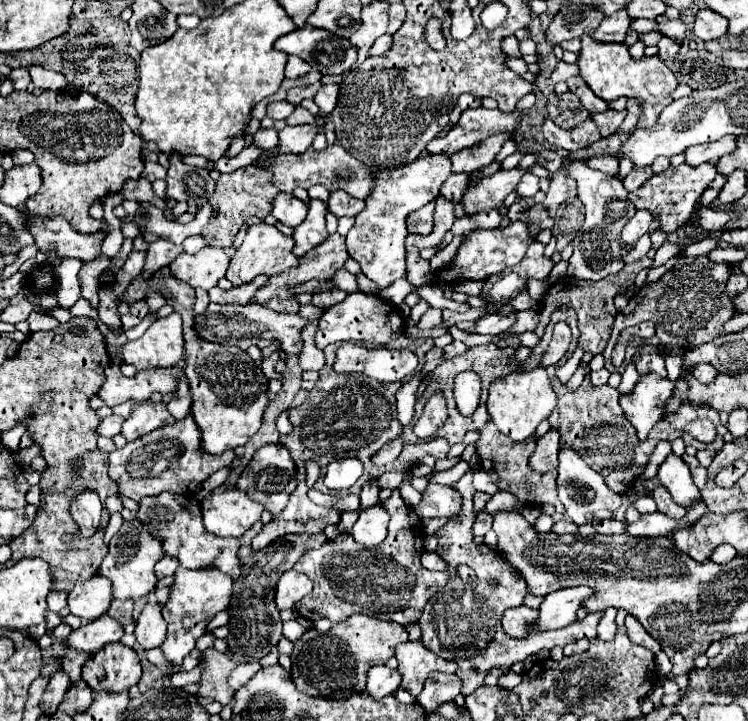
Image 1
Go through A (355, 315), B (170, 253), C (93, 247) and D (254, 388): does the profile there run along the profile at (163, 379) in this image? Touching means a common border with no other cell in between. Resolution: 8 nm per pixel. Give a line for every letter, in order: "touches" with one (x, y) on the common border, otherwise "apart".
A: apart
B: apart
C: apart
D: touches (182, 368)

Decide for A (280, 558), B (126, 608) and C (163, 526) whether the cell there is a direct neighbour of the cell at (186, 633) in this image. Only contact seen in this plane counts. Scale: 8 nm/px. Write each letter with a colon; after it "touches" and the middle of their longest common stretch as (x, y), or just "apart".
A: touches (231, 594)
B: apart
C: touches (209, 567)

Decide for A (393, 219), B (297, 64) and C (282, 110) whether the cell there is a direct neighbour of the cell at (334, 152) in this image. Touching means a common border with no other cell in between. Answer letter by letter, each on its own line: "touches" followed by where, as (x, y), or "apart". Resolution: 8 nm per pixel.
A: touches (373, 184)
B: apart
C: apart

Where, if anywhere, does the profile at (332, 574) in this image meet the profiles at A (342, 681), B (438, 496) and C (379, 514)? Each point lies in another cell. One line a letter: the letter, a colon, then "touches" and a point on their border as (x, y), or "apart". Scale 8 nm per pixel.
A: touches (371, 616)
B: touches (418, 515)
C: touches (385, 536)

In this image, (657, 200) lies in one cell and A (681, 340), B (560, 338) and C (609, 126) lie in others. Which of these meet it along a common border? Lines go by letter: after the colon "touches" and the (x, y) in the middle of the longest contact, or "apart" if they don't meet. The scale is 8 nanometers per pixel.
A: apart
B: apart
C: apart

